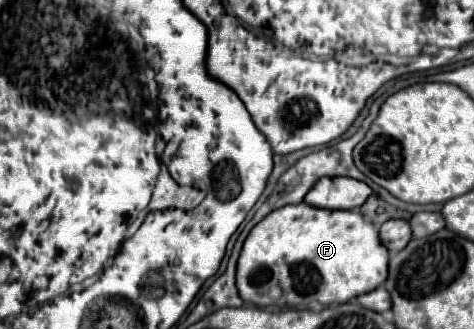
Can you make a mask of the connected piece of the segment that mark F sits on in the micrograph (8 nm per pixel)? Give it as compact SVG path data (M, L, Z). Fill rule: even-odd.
M306 202L300 204L288 204L284 208L278 208L270 212L262 222L258 222L252 232L248 234L242 254L238 258L238 270L236 270L236 286L240 292L240 298L246 302L252 302L256 306L294 306L304 308L310 302L320 304L342 304L350 298L362 296L376 286L384 284L388 278L388 248L380 242L378 230L364 220L360 212L352 210L324 210L314 208ZM280 288L280 298L272 300L270 290Z

